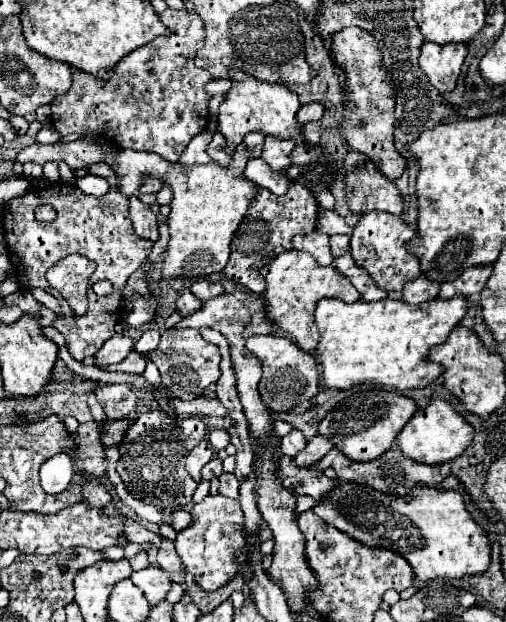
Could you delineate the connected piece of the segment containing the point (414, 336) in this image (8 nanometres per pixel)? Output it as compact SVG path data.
M453 297L453 299L435 299L421 305L409 305L405 301L393 301L383 299L375 303L343 303L339 299L321 299L315 307L315 325L321 335L317 343L317 361L323 371L323 381L329 389L351 389L359 383L377 383L395 387L397 391L407 389L421 389L429 385L429 379L437 379L441 375L441 367L427 361L429 349L443 343L451 329L463 319L467 311L465 297Z

